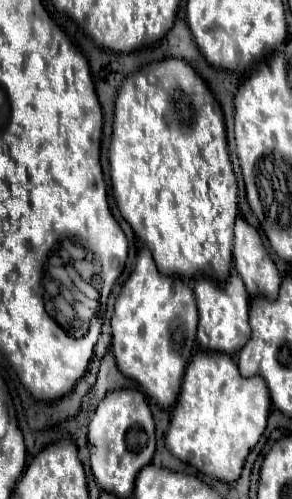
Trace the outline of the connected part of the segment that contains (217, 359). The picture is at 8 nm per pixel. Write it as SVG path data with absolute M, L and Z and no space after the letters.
M196 353L182 379L178 403L174 407L166 445L174 457L198 471L232 483L240 477L250 449L266 429L270 395L260 377L242 377L230 355Z

